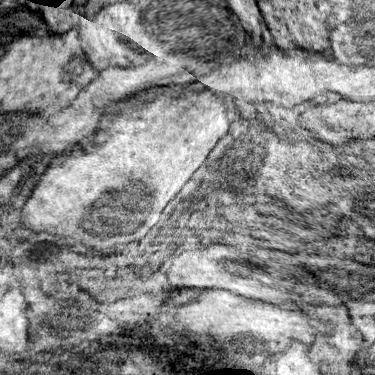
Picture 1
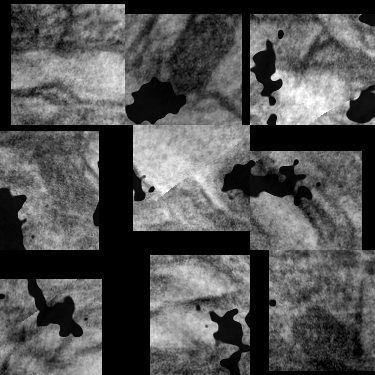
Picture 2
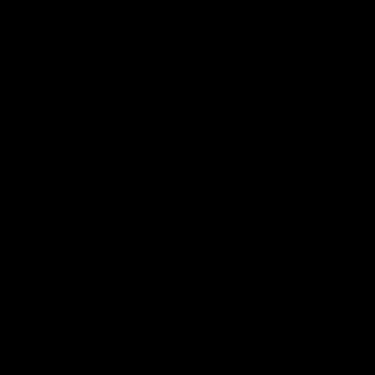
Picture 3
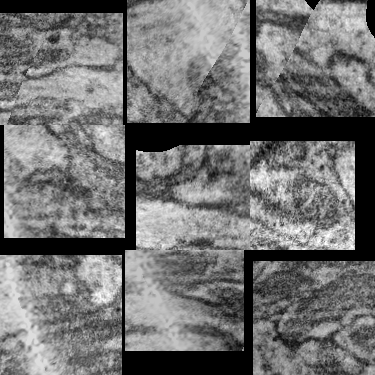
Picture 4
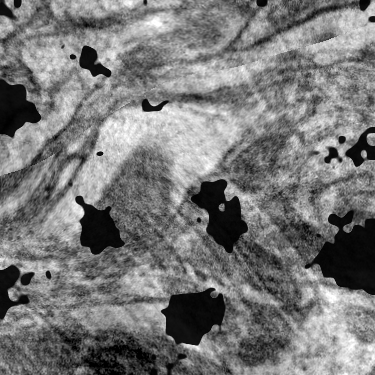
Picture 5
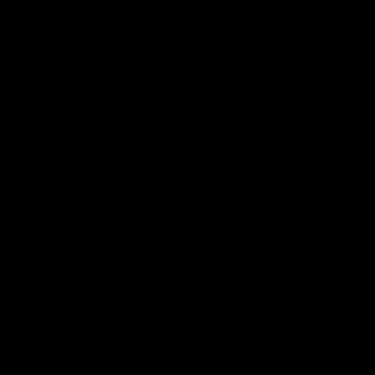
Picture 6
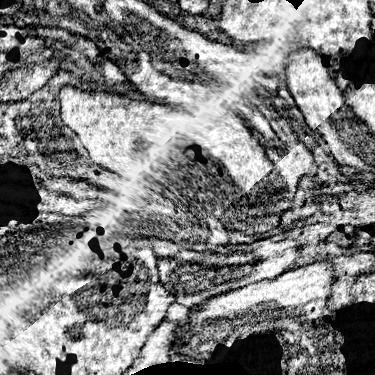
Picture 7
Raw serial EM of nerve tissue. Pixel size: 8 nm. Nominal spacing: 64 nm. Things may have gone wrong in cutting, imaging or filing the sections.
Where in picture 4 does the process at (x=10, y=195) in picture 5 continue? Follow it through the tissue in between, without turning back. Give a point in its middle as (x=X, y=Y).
(x=120, y=141)

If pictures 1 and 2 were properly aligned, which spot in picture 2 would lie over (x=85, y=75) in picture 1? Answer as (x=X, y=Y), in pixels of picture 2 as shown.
(x=257, y=113)

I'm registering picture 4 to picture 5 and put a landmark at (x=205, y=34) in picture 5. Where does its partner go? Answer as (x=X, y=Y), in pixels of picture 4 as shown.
(x=183, y=274)

